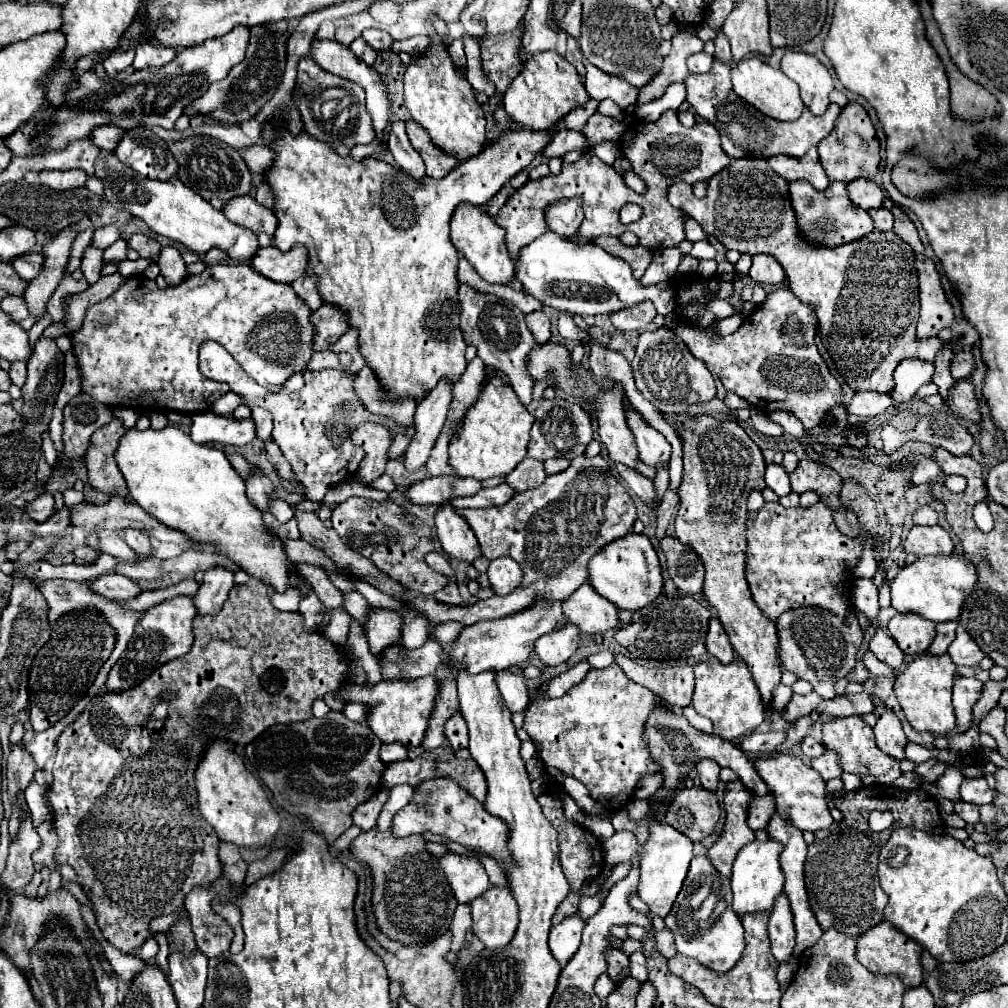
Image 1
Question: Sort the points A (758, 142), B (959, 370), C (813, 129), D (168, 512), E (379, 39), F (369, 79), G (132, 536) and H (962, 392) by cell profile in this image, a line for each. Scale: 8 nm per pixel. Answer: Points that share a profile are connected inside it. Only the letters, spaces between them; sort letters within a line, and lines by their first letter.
A C
B
D
E
F
G
H

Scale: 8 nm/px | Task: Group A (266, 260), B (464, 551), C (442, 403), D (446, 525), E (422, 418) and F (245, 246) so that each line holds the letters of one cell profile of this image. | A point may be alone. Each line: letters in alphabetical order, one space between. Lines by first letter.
A
B D
C E
F

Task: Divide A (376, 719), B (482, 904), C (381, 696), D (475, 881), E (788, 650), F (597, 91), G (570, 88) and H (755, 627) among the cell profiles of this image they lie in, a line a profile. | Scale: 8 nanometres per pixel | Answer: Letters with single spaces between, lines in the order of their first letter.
A C
B
D
E
F
G
H

